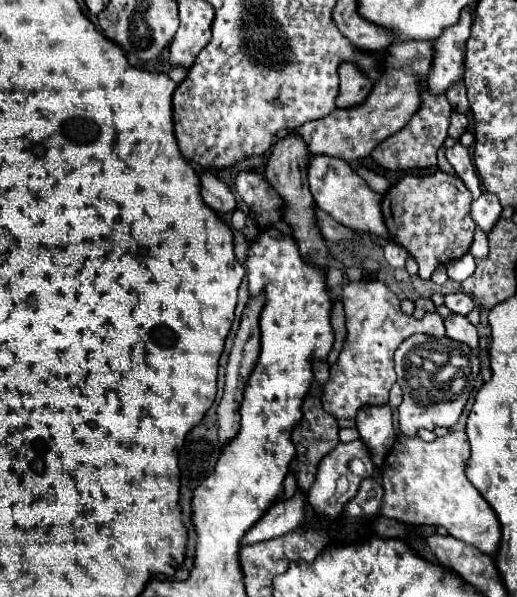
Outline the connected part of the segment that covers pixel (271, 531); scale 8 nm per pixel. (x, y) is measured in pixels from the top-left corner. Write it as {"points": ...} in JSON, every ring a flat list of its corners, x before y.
{"points":[[297,491,287,501,279,501,271,505,267,513,243,535,241,547,275,539,279,535,285,535,287,531,297,529,305,519,305,505,307,505,307,497,301,491]]}

